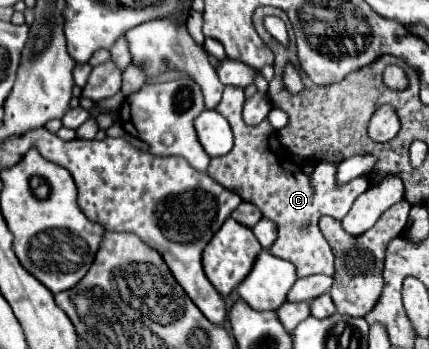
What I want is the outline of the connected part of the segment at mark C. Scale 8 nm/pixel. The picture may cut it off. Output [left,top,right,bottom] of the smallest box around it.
[207,85,405,277]

